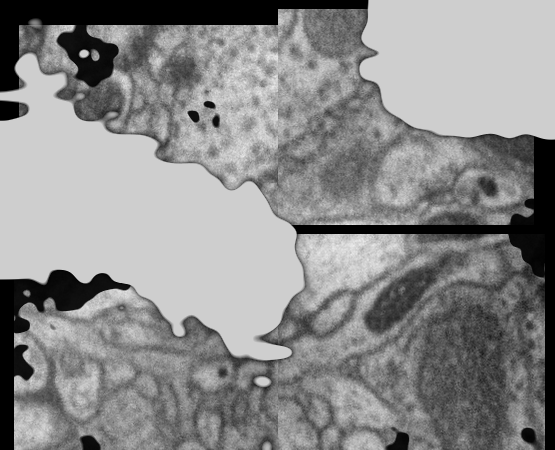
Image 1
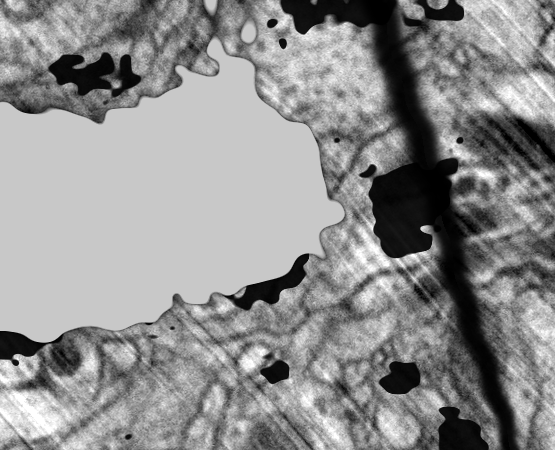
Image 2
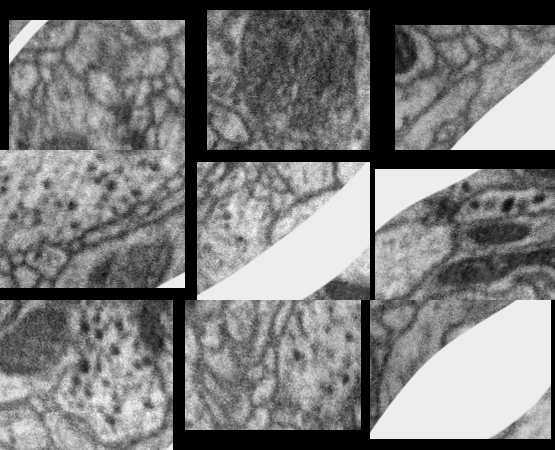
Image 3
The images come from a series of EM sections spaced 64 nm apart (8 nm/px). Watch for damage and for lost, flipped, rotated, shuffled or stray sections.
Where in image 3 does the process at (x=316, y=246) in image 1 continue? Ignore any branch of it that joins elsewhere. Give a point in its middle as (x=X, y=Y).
(x=390, y=265)

